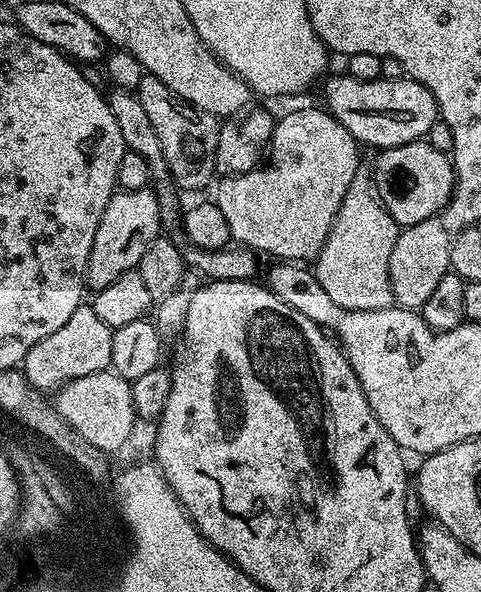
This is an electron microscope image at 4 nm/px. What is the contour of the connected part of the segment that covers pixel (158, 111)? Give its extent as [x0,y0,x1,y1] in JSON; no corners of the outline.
[136,75,219,190]

